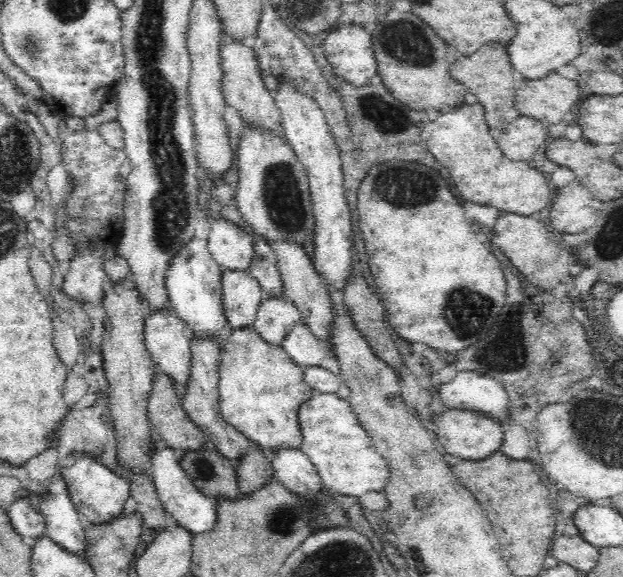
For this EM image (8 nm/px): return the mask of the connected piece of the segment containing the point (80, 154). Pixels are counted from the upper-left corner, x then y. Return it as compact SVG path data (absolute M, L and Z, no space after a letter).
M80 128L62 136L60 152L61 163L71 178L71 192L63 204L63 212L67 214L63 226L67 230L67 236L71 238L74 252L83 254L85 250L102 248L100 259L106 276L105 284L121 284L132 278L129 261L119 253L119 242L125 226L123 199L127 188L126 180L132 171L130 160L125 150L111 148L97 130Z

